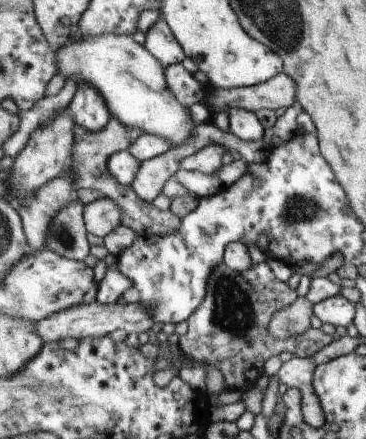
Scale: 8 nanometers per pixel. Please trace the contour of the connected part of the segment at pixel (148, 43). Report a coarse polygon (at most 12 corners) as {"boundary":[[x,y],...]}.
{"boundary":[[164,18],[145,37],[145,48],[165,68],[184,62],[184,48]]}

